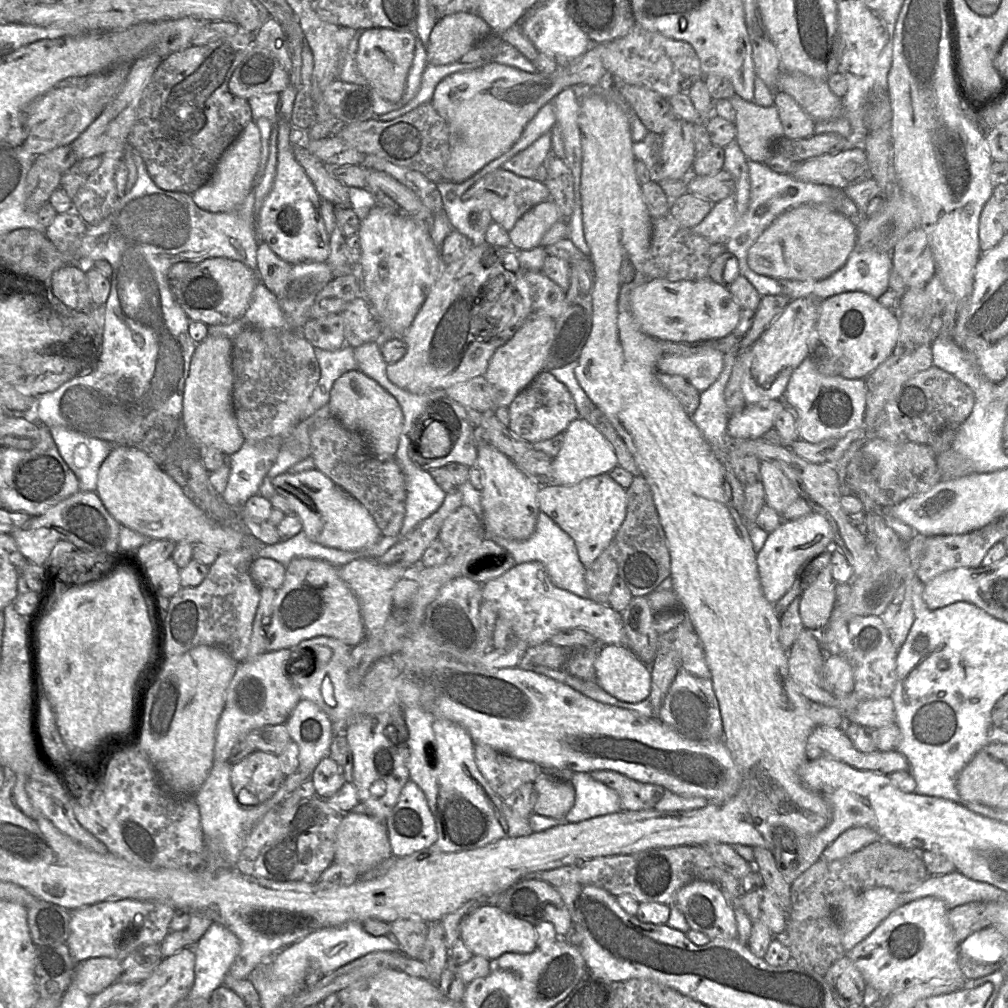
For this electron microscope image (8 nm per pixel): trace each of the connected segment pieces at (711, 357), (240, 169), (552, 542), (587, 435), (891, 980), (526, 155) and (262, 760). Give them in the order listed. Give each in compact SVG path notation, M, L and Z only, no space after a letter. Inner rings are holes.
M713 348L692 355L664 354L657 369L687 379L699 392L709 388L719 377L724 365L723 354Z
M251 121L219 159L210 180L191 194L196 205L207 212L230 212L237 209L248 195L258 172L261 156L260 132Z
M540 511L533 534L525 540L513 540L498 536L485 527L483 519L482 523L485 529L485 538L490 538L500 546L506 548L513 556L515 563L540 562L557 587L572 592L577 596L589 598L585 582L586 568L579 559L576 544L571 536L548 515Z
M580 416L564 431L564 441L558 454L553 458L554 483L571 485L589 477L609 473L618 466L617 456L605 436Z
M924 897L900 906L884 919L876 929L849 952L846 952L863 976L866 985L874 988L880 998L889 998L908 987L931 980L963 982L968 980L958 965L959 943L953 937L949 922L948 908L935 897Z
M551 132L543 134L529 147L503 164L502 169L518 176L534 179L539 167L543 166L552 150Z
M257 750L231 766L230 781L236 798L242 789L246 789L251 792L260 803L264 803L280 788L284 776L278 755Z

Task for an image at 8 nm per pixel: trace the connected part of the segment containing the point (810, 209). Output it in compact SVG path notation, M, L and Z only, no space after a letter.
M804 204L778 216L748 252L747 263L756 273L799 281L822 280L839 270L857 247L857 226L844 214Z

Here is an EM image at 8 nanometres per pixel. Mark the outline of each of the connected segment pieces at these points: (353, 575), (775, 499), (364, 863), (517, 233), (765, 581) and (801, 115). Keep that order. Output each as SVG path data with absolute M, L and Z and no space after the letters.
M359 558L339 568L341 578L356 595L365 628L365 639L371 631L380 629L386 622L391 608L394 587L397 581L404 577L405 567L384 565L377 559Z
M760 461L759 468L766 504L781 515L800 495L783 471L774 463Z
M347 812L344 814L336 833L333 862L354 865L359 871L360 878L391 856L392 850L384 822L367 813Z
M547 200L527 211L509 232L511 247L530 250L541 244L543 236L557 222L562 221L555 202Z
M818 512L811 513L798 519L783 519L780 525L768 533L767 539L761 550L756 553L756 563L760 577L761 587L766 599L775 604L790 589L797 575L805 564L833 545L833 530L828 520Z
M783 90L775 91L774 105L778 110L786 137L799 139L807 138L815 134L814 119L789 93Z

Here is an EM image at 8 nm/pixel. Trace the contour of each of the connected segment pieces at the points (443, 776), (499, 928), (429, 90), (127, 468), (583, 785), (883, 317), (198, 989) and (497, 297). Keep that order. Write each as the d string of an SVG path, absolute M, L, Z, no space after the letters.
M404 707L402 714L409 732L409 780L415 782L423 791L435 819L437 840L433 846L445 853L461 852L480 848L504 838L528 836L533 833L528 818L514 813L505 799L499 797L482 776L475 762L475 744L465 728L423 708Z
M489 903L478 905L465 918L460 928L460 940L475 956L482 956L489 961L506 952L531 953L537 947L536 932L531 923L510 915Z
M460 61L446 65L427 64L421 80L421 86L415 98L407 104L386 114L374 114L373 118L380 121L389 121L411 111L417 106L432 102L436 86L447 76L457 73L477 69L483 62L461 63Z
M117 447L104 460L98 471L96 493L109 514L148 540L168 539L176 544L205 544L219 554L243 546L243 529L224 526L208 517L141 448Z
M573 772L575 802L564 823L575 823L622 810L618 794L589 773Z
M848 291L821 301L809 351L818 360L817 368L821 374L865 379L891 354L898 334L897 315L864 292Z
M213 923L192 946L195 952L195 979L187 997L190 1002L210 999L240 952L238 938L227 927Z
M481 244L477 245L472 251L469 251L468 254L449 265L447 265L437 282L434 284L423 304L419 308L411 326L405 331L401 336L402 340L406 343L407 351L405 355L398 361L393 363L386 363L386 373L389 380L397 385L398 387L407 390L415 394L423 394L437 389L446 390L450 386L467 381L476 376L483 376L487 370L489 361L493 356L494 352L506 342L508 342L514 334L520 329L524 322L531 316L549 316L553 319L559 318L563 313L565 300L566 300L566 291L562 289L557 283L552 281L550 278L545 276L541 271L529 271L519 268L517 271L507 270L507 276L509 277L509 282L505 283L505 276L503 274L494 274L489 273L489 270L486 270L485 267L494 264L495 262L500 262L504 265L504 252L507 252L507 249L501 249L502 247Z

